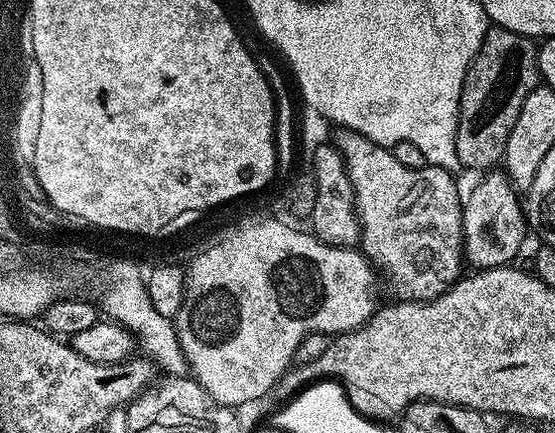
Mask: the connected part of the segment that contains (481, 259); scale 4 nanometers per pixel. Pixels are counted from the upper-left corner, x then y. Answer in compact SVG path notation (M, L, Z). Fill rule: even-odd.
M499 170L488 171L484 176L487 177L468 196L466 193L463 205L463 254L475 270L510 265L523 244L525 229L525 208L515 185Z

